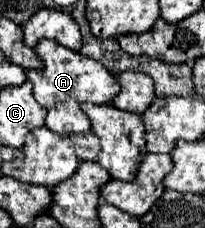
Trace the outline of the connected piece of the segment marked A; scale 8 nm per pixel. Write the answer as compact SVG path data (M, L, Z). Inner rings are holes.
M40 40L34 50L42 58L44 70L26 70L26 78L34 84L34 98L48 110L46 128L52 128L54 132L60 132L60 134L88 132L90 122L88 122L88 116L80 110L80 104L110 102L120 90L120 86L114 82L114 76L98 60L82 56L80 52L68 50L52 40Z

